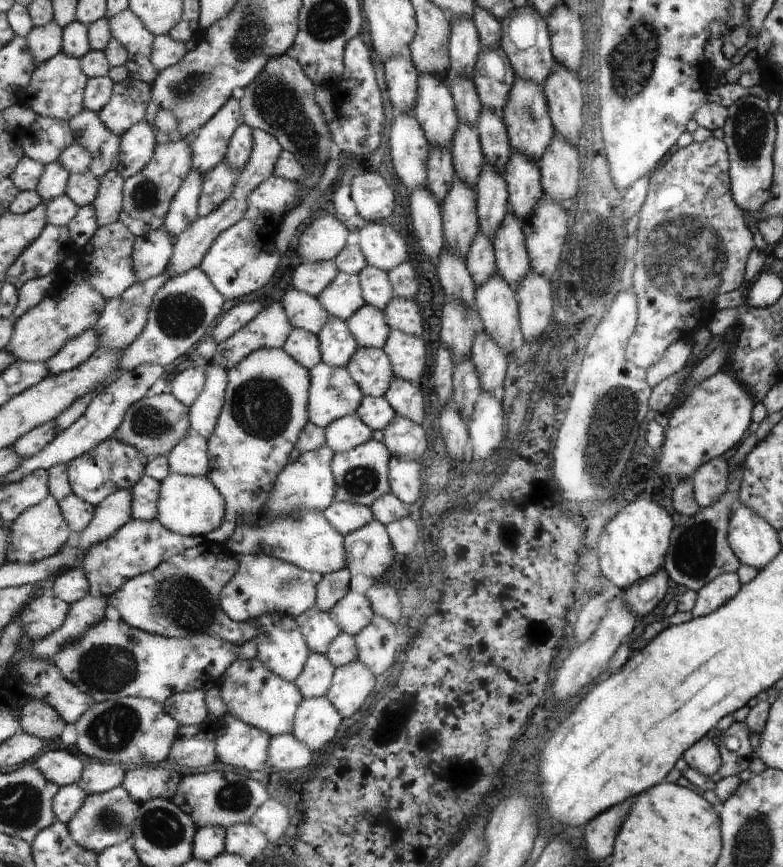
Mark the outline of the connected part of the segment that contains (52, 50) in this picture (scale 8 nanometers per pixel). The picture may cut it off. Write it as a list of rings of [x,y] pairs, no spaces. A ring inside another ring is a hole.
[[[56,21],[43,27],[35,27],[28,40],[36,64],[42,66],[48,60],[65,52],[65,27]]]

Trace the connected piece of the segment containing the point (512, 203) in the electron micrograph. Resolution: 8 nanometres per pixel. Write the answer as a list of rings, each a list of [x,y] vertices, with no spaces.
[[[513,152],[504,170],[508,182],[509,209],[523,219],[538,206],[544,195],[539,163],[528,160],[524,154]]]

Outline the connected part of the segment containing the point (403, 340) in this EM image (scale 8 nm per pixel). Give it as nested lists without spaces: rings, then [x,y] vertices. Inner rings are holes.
[[[390,329],[389,340],[383,349],[392,361],[396,378],[416,382],[414,378],[422,376],[426,366],[426,344],[421,337]]]

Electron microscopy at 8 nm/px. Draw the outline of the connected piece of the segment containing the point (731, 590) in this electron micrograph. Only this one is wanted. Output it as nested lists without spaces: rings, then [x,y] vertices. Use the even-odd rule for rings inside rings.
[[[736,573],[720,574],[718,578],[714,578],[712,582],[708,582],[697,592],[696,602],[691,610],[692,618],[712,614],[714,610],[730,602],[740,592],[740,588],[742,585]]]

